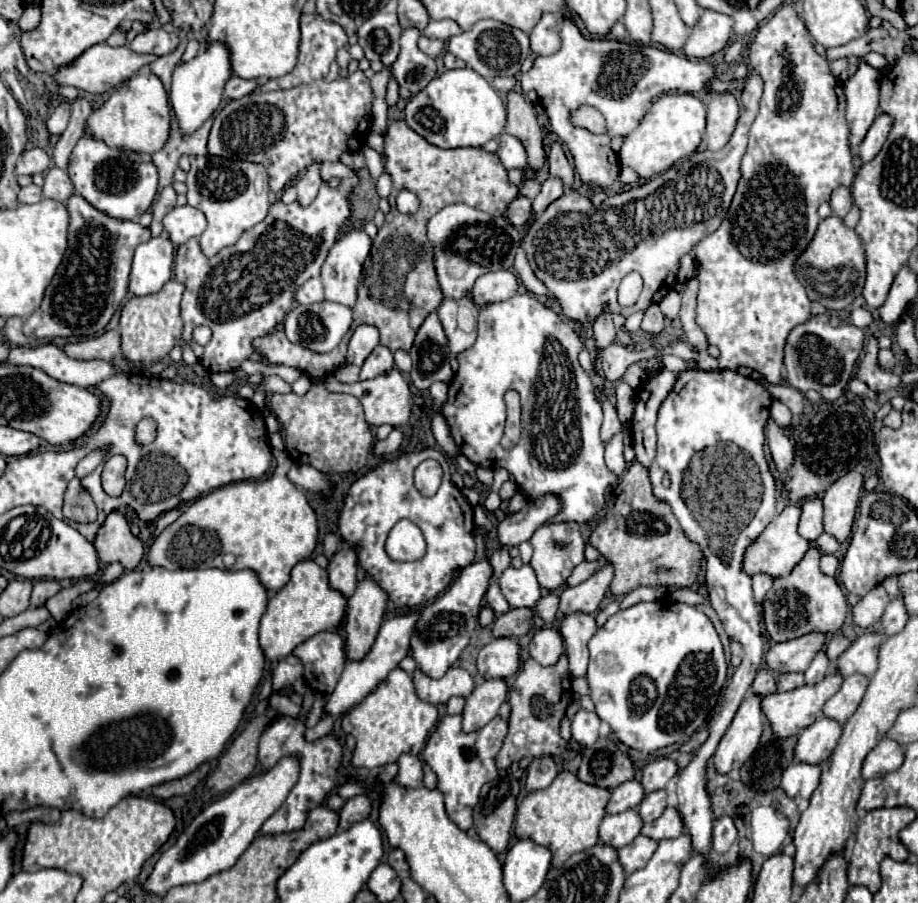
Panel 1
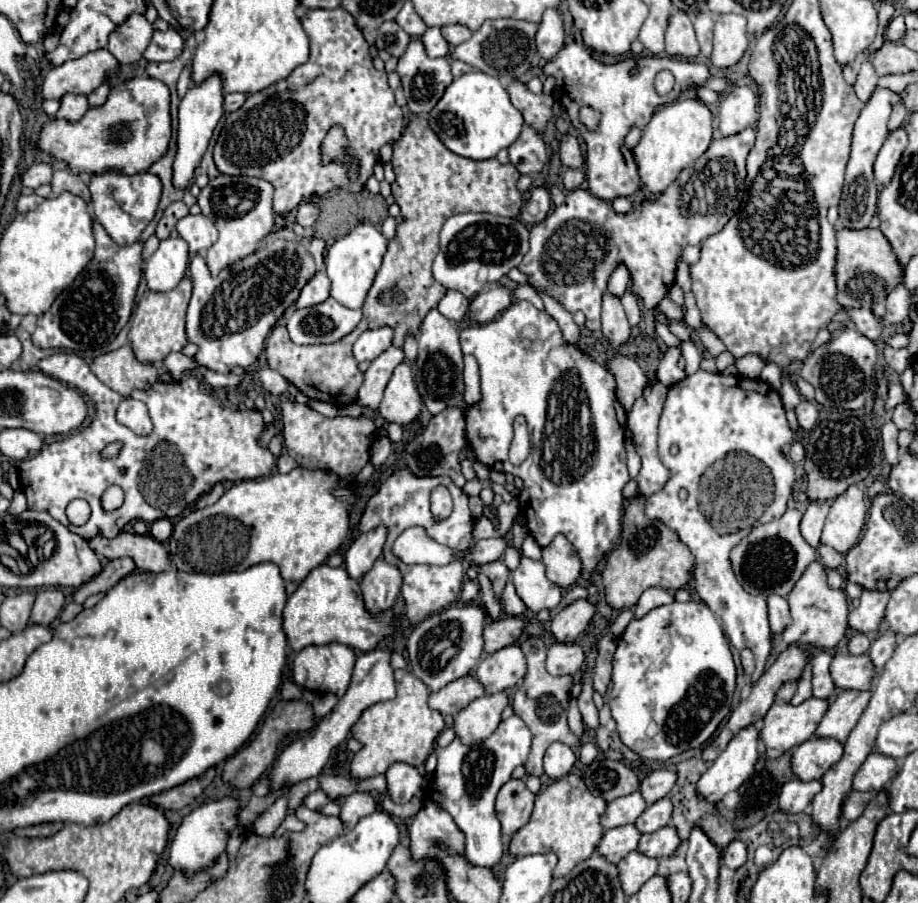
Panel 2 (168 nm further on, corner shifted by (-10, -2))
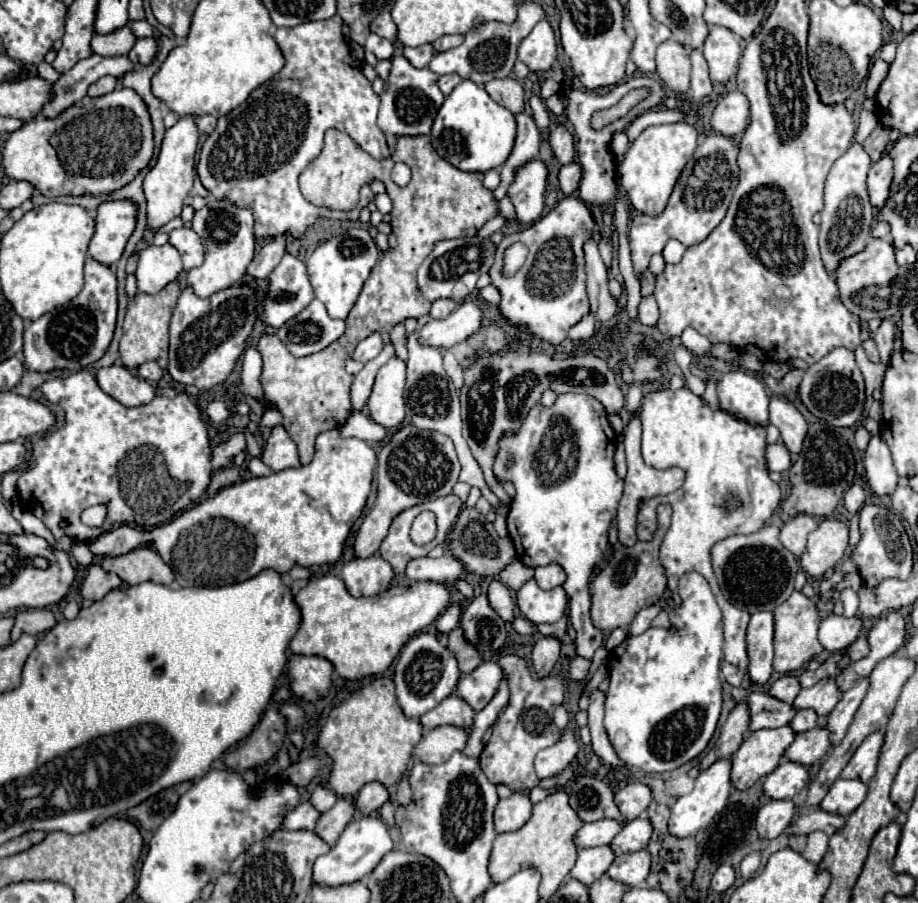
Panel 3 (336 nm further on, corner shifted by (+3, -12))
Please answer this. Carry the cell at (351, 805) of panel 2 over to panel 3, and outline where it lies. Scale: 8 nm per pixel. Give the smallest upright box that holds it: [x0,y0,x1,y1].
[314,799,356,845]

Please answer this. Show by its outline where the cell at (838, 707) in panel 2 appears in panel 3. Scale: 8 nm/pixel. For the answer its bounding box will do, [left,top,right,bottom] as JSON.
[782,727,830,765]

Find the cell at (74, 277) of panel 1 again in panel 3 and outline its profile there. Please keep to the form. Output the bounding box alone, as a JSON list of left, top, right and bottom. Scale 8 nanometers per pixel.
[24,259,116,373]

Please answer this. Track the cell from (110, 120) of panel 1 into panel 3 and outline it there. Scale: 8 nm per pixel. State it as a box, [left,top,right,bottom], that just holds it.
[2,87,152,197]

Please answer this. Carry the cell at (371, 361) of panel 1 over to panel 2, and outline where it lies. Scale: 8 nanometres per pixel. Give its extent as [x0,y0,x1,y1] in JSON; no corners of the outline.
[355,347,405,411]

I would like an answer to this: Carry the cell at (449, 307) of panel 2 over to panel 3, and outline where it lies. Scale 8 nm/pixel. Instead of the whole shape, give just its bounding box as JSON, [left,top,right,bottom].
[430,299,458,319]

